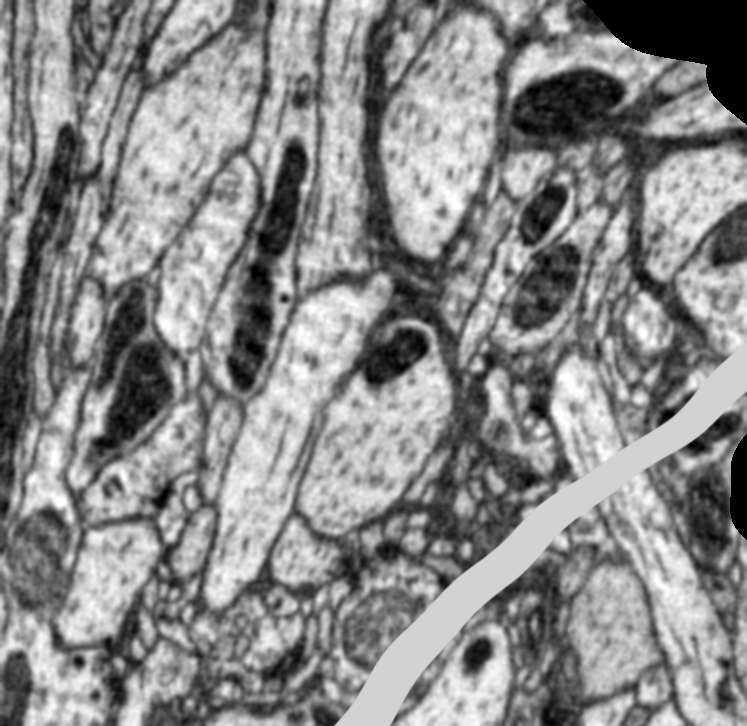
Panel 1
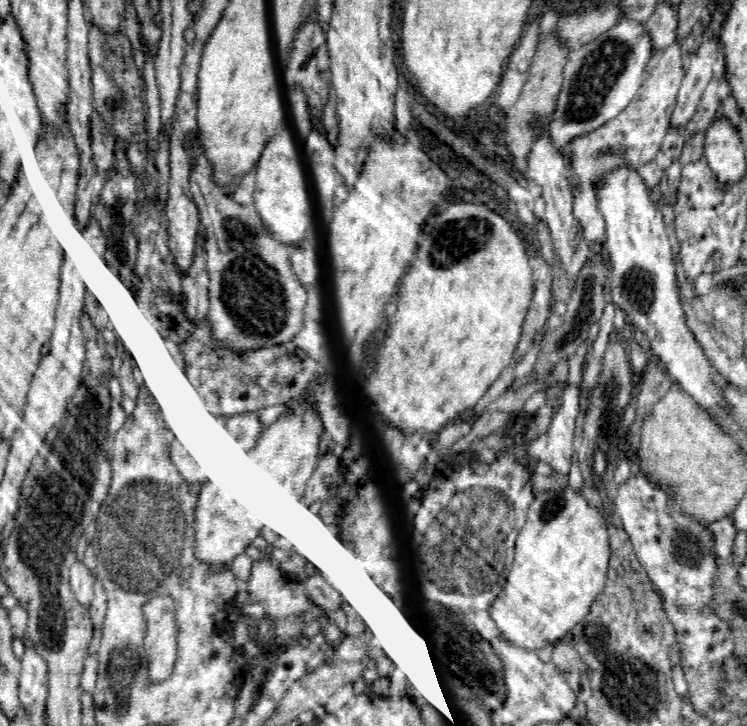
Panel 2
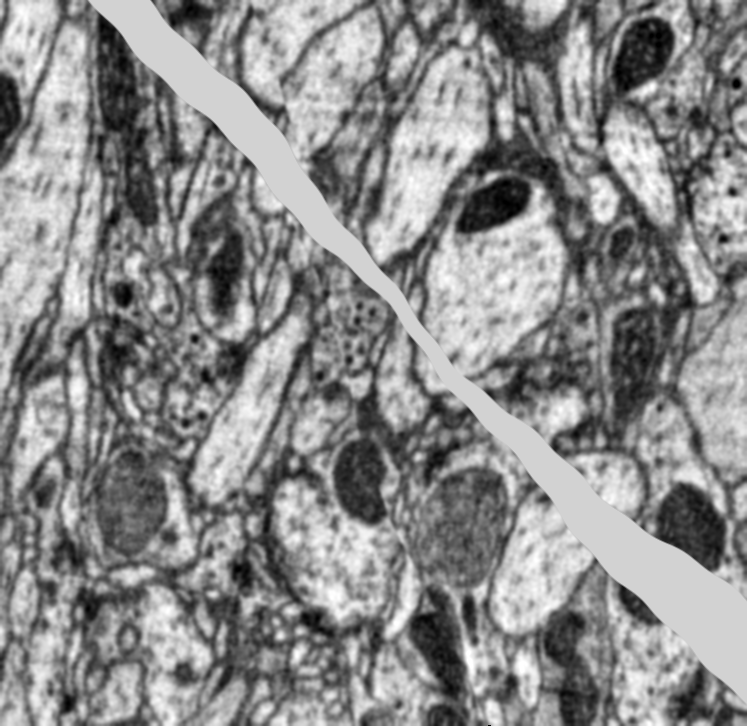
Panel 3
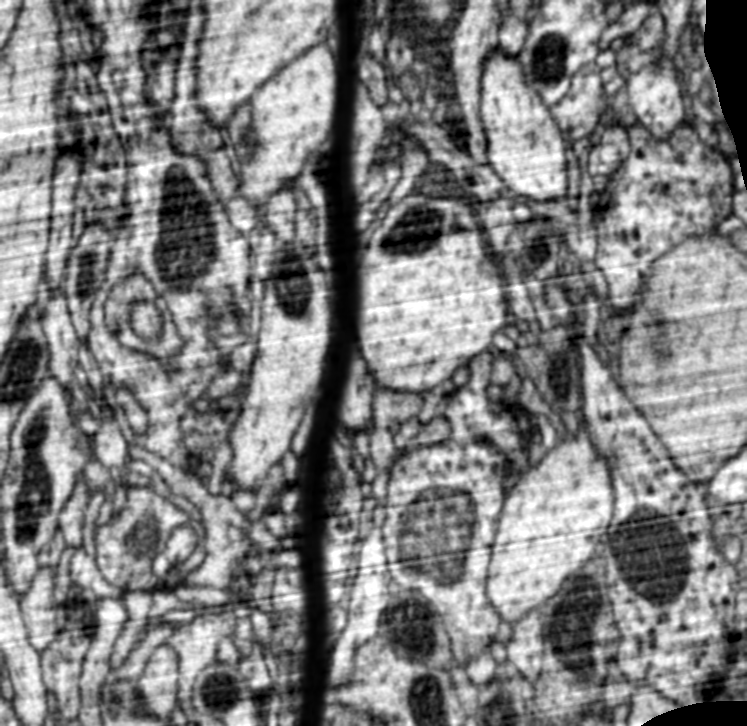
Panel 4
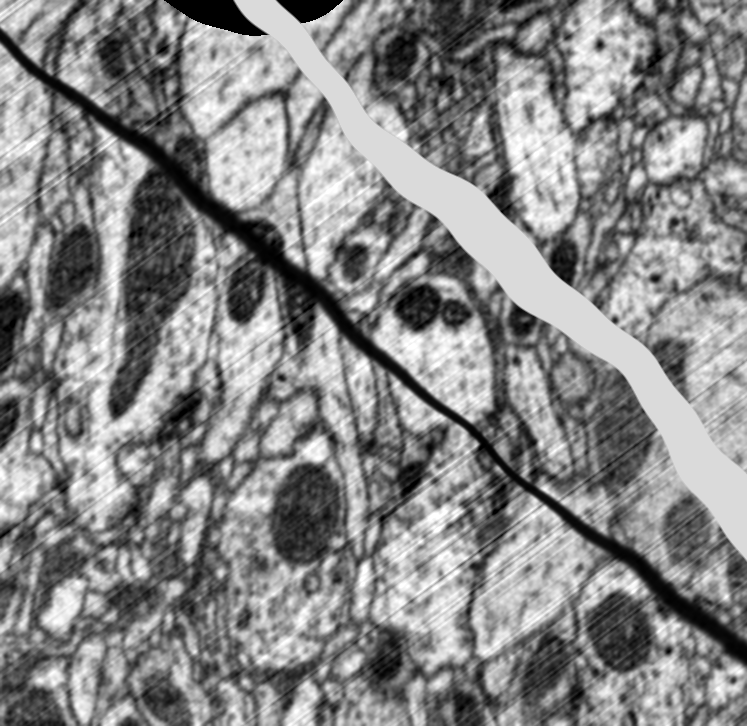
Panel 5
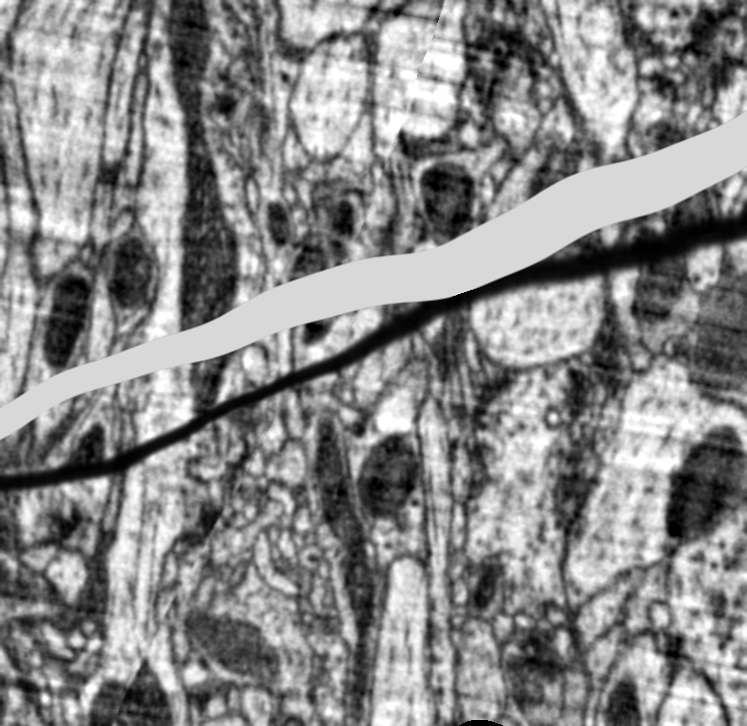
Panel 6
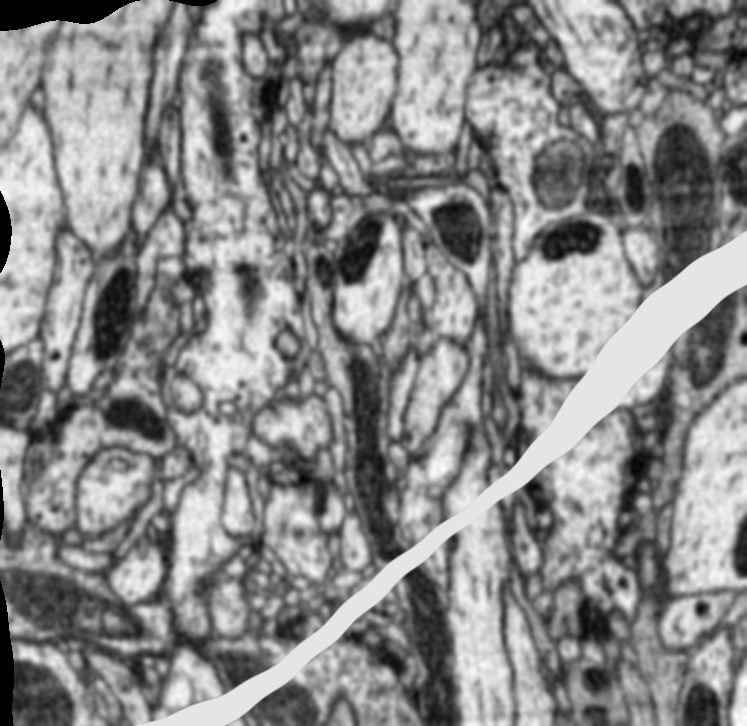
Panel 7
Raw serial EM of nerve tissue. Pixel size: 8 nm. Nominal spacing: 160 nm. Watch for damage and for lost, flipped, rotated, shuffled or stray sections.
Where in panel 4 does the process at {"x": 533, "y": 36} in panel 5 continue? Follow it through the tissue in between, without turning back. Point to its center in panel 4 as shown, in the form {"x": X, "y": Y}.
{"x": 476, "y": 34}

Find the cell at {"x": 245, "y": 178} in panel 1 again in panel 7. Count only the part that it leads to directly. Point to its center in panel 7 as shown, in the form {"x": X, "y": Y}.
{"x": 364, "y": 81}

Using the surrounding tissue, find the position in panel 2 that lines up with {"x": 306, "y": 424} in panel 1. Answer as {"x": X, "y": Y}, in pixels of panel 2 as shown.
{"x": 362, "y": 343}

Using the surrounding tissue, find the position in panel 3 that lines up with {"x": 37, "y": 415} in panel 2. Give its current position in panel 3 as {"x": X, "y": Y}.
{"x": 35, "y": 380}

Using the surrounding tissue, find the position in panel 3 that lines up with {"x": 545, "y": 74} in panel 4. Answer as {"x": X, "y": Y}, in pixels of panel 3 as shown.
{"x": 644, "y": 51}

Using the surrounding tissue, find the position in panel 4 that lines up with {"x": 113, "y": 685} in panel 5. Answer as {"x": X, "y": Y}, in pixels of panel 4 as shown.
{"x": 199, "y": 646}

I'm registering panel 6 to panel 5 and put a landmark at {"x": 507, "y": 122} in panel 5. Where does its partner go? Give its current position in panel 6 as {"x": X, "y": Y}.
{"x": 566, "y": 80}

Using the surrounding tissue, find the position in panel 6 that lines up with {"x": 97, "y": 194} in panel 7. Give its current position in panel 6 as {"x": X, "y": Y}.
{"x": 62, "y": 144}

